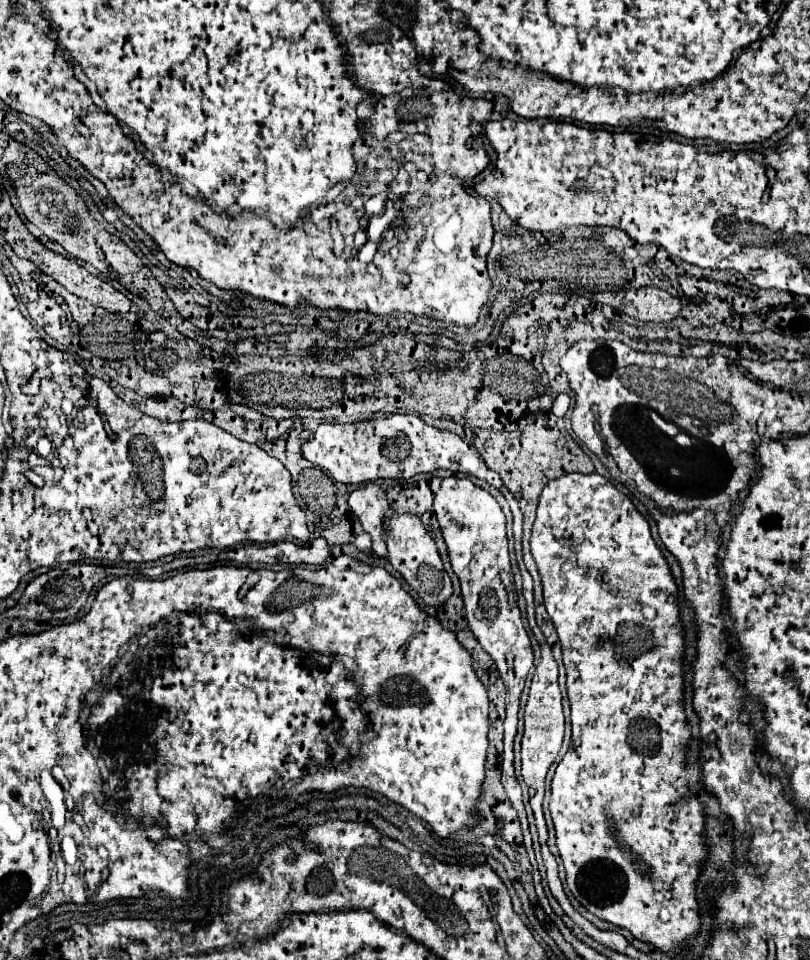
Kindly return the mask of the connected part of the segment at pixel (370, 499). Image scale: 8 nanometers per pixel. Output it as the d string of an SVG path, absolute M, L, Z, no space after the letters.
M367 483L351 491L349 495L351 511L365 511L365 531L373 539L373 551L379 557L387 557L387 545L383 541L383 517L389 509L385 489L377 483Z

